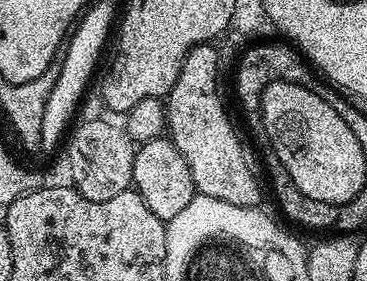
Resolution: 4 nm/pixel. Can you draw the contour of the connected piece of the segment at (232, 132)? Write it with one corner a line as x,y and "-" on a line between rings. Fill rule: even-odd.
213,42
199,43
188,53
184,65
180,69
180,77
176,77
176,85
172,85
169,95
165,96
166,131
171,143
180,149
180,157
188,161
188,169
192,169
192,181
197,194
216,197
220,201
228,201
228,205
241,207
257,207
262,199
262,179
253,167
254,155
242,144
226,107
222,104
222,95
218,92
218,69
220,69
218,48

